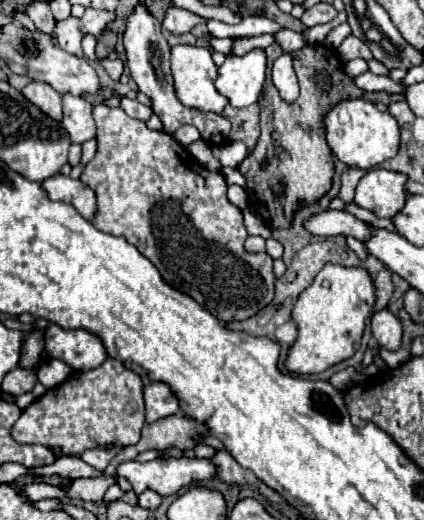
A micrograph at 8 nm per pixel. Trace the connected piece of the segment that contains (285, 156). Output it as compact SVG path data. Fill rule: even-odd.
M306 45L300 51L292 53L294 69L300 83L300 97L292 103L286 103L272 79L268 77L258 99L260 105L260 125L262 135L254 151L240 163L238 171L246 179L246 193L250 197L250 207L266 219L272 229L288 229L300 205L310 205L320 201L332 187L334 177L334 157L326 143L326 129L322 139L324 117L332 111L340 101L346 99L366 99L370 103L392 103L404 101L404 95L388 95L386 91L366 93L358 89L352 79L344 73L342 61L336 51L328 51L322 45ZM284 183L284 195L274 197L272 185Z

